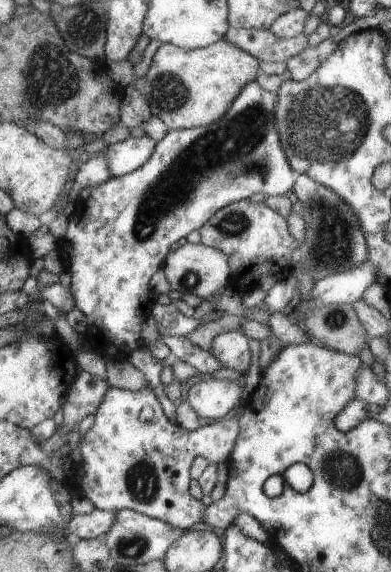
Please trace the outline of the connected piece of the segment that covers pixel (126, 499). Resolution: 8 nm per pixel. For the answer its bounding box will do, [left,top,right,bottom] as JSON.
[60,386,238,530]

